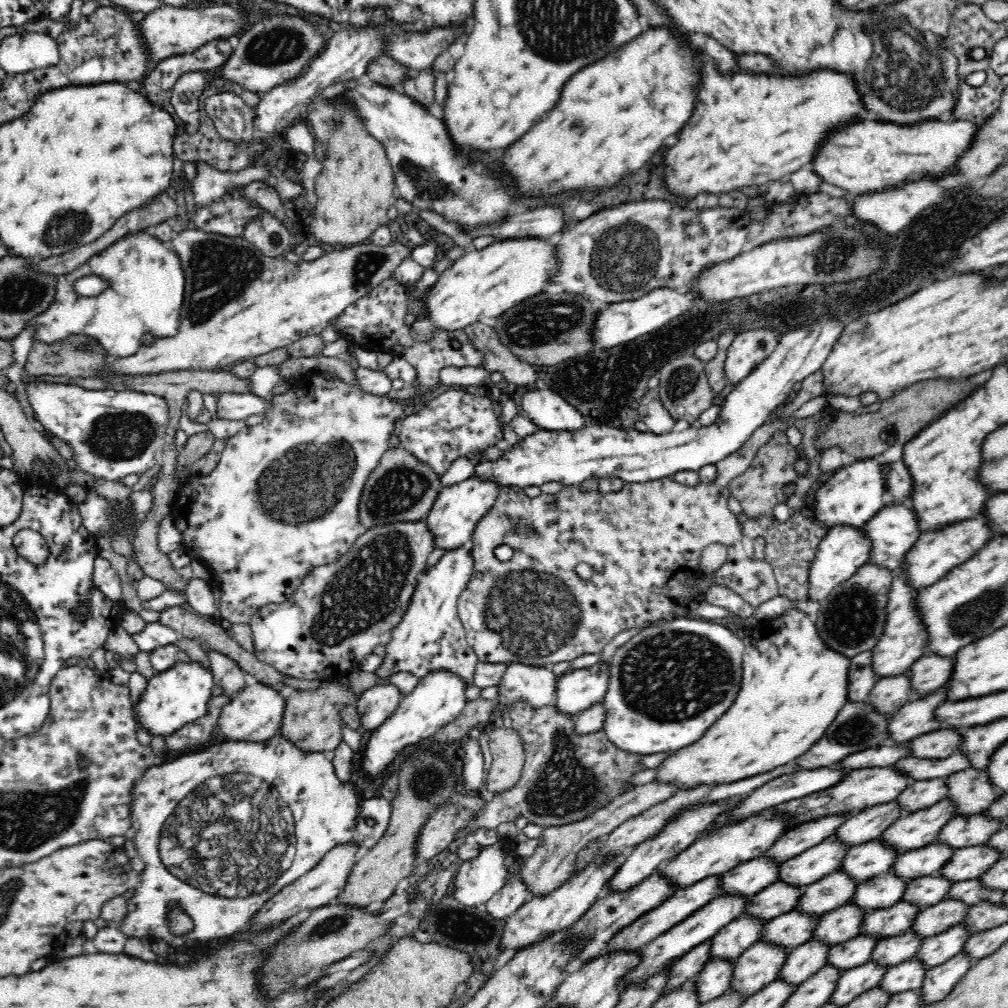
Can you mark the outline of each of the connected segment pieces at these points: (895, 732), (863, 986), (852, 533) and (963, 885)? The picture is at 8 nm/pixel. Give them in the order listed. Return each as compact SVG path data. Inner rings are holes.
M945 684L942 688L936 688L934 692L930 692L926 696L913 698L909 703L903 705L894 713L893 720L891 721L890 733L892 733L892 736L890 736L889 743L906 744L917 736L944 728L943 722L938 720L937 711L949 701L950 692L951 688L949 688L948 684Z
M871 959L862 966L844 970L834 994L830 996L830 1003L841 1007L847 1005L869 988L880 985L888 969L888 966Z
M836 525L829 529L825 537L820 541L814 560L810 566L810 599L821 601L826 598L835 586L852 578L859 568L868 564L872 554L872 539L862 527L854 525Z
M980 877L956 881L952 884L952 890L948 892L948 896L962 899L962 901L968 904L968 906L972 906L983 900L992 903L1002 903L1002 900L1004 900L1004 894L1005 890L990 888L988 885L984 885L984 881L982 881Z

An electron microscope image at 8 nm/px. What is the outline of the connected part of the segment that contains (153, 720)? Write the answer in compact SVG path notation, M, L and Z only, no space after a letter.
M192 659L178 661L168 670L156 672L147 683L140 703L134 708L136 722L152 735L165 736L206 715L213 698L212 690L216 686L211 669Z

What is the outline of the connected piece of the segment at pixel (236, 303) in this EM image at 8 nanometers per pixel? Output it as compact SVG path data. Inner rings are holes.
M199 229L184 230L176 234L176 238L172 238L169 242L170 250L174 251L179 258L180 267L184 272L184 292L183 301L180 307L181 325L179 331L175 336L158 338L156 343L152 347L142 345L141 348L128 358L113 358L108 362L106 366L106 373L122 373L126 375L133 374L156 374L163 373L164 371L173 370L188 370L194 369L198 371L206 370L218 370L222 366L228 364L234 364L244 361L246 358L256 358L256 356L262 356L262 354L268 354L274 352L280 348L287 348L290 343L298 341L302 337L312 337L320 335L321 332L326 328L328 322L335 316L343 313L351 304L354 304L356 300L368 294L373 288L382 284L384 280L395 276L395 270L406 260L411 258L412 250L414 246L411 242L405 241L401 238L400 234L397 233L394 240L386 246L379 246L371 241L356 244L354 246L346 247L324 247L323 252L317 258L310 261L302 261L291 256L278 256L276 258L269 257L266 253L262 252L260 248L253 246L248 240L245 240L241 236L224 236L216 233L206 233Z

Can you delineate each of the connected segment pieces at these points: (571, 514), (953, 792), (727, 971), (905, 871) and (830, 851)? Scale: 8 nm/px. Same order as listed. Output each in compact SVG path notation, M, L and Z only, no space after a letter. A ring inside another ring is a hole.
M794 419L788 420L786 424L778 423L775 425L762 425L759 426L748 438L744 444L740 446L735 453L730 454L726 458L714 463L716 467L716 476L713 481L702 482L698 481L695 485L683 485L674 482L668 477L659 478L656 480L646 482L629 482L623 484L623 489L614 493L602 493L600 490L590 490L584 492L581 490L581 484L578 485L563 485L559 494L540 495L538 497L528 497L523 489L515 488L514 486L502 487L498 498L492 508L477 522L476 528L473 532L470 549L472 558L474 560L474 574L472 580L468 582L468 586L463 590L457 602L457 611L459 621L464 627L465 637L468 644L474 649L478 655L479 662L502 662L513 663L521 662L528 665L538 666L552 666L556 662L562 660L574 660L583 654L596 654L602 651L619 632L623 630L635 630L638 627L644 627L645 624L660 620L663 616L670 614L674 611L676 606L683 607L690 601L700 599L700 592L691 595L689 592L682 589L680 581L692 575L695 579L708 577L712 583L718 583L722 587L728 587L736 594L740 595L752 607L758 608L759 604L774 598L777 595L777 586L773 568L770 563L761 562L758 559L750 559L744 553L744 544L740 536L740 527L742 524L738 523L738 518L726 507L728 498L731 493L729 485L733 478L739 477L745 470L750 468L751 462L756 456L758 448L773 435L774 431L778 429L784 432L788 425L792 425ZM714 543L724 544L728 550L728 557L726 564L714 574L714 576L704 576L701 573L698 559L700 558L702 549L709 544ZM499 544L510 544L514 550L514 555L507 563L501 563L494 557L494 548ZM578 564L588 564L592 567L592 575L588 579L584 579L576 572Z
M968 767L946 777L948 796L956 801L956 814L984 813L1004 792L988 778L987 769Z
M725 958L710 960L700 975L694 979L698 987L698 999L700 1004L708 1002L718 995L730 991L734 980L735 961Z
M935 841L929 845L900 852L891 871L908 880L923 876L936 875L950 862L955 848Z
M838 835L829 836L780 866L780 881L794 885L809 885L842 867L851 846Z

